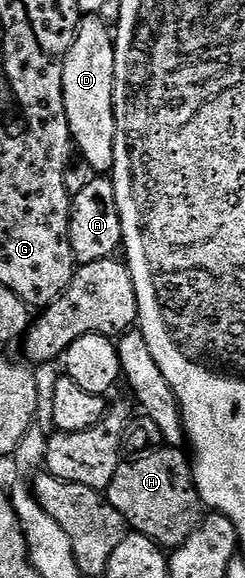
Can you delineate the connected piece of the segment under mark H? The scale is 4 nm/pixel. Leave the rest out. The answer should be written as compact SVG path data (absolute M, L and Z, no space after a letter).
M163 446L147 456L136 456L119 464L104 495L135 533L146 535L163 549L181 547L203 522L204 505L194 481L192 460L183 449Z

